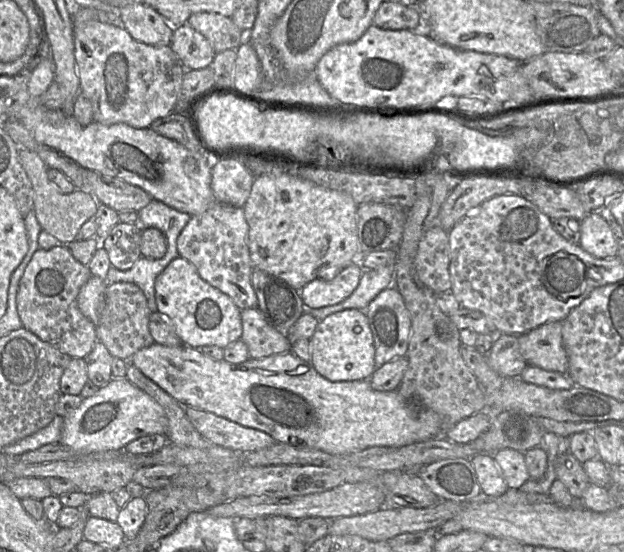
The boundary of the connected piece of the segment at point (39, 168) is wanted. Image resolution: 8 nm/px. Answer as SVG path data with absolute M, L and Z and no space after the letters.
M20 148L19 160L26 171L34 190L34 207L36 218L42 230L53 235L61 244L69 244L77 239L82 225L89 219L93 219L99 203L93 195L76 189L72 193L64 194L48 178L48 167L39 157L31 150Z

